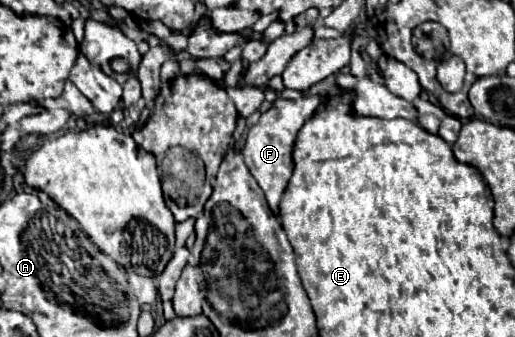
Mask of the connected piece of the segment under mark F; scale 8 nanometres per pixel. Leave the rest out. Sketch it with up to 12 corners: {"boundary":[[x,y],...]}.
{"boundary":[[331,95],[277,99],[243,143],[269,209],[293,173],[293,145]]}

